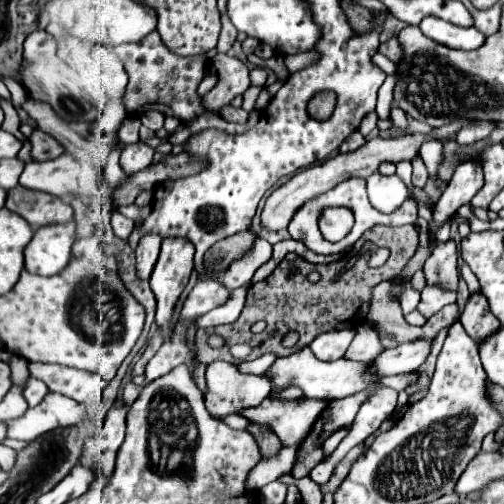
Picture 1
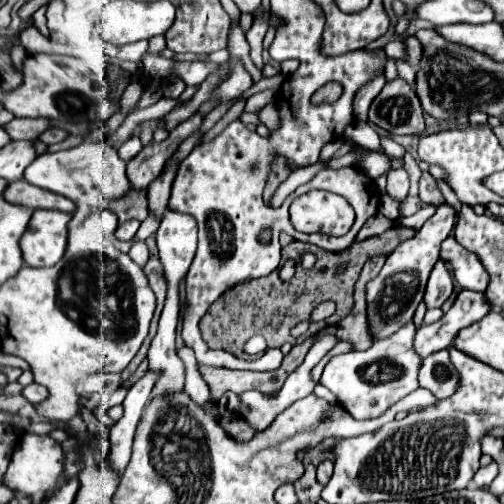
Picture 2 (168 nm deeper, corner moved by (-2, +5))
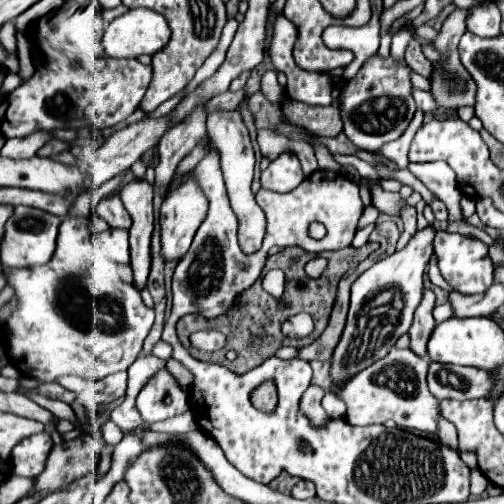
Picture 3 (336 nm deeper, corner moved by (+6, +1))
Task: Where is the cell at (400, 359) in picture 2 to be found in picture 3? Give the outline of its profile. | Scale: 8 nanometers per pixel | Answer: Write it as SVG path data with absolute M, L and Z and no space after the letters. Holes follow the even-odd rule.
M392 346L392 350L368 366L368 370L356 374L356 378L348 378L344 386L336 392L338 398L346 404L346 420L354 426L368 424L384 424L386 420L394 420L396 426L406 428L410 432L418 432L422 436L436 436L438 430L438 400L428 392L426 386L426 370L428 360L412 354L408 348ZM392 388L398 388L394 392Z

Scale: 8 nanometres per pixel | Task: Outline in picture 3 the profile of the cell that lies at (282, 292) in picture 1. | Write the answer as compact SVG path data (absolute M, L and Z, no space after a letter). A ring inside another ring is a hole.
M368 242L364 244L362 248L354 248L354 246L348 246L344 250L338 250L338 252L320 252L318 256L324 256L328 260L328 268L324 270L324 274L314 280L314 278L308 278L306 272L304 272L304 264L308 260L312 260L316 254L308 254L306 250L300 250L298 246L288 246L284 248L282 252L274 254L268 258L268 264L266 264L266 272L268 270L274 270L274 268L280 268L284 270L286 274L286 290L282 294L282 298L274 298L272 294L264 292L262 288L262 282L256 280L248 290L244 290L244 294L240 298L236 298L236 306L232 306L232 310L228 310L228 314L222 314L220 318L214 318L214 320L208 320L208 318L200 318L200 314L190 314L190 316L184 316L180 322L178 322L178 336L180 340L184 342L184 346L190 348L190 354L196 356L198 360L208 360L208 362L218 362L222 366L226 366L228 370L236 372L236 374L244 374L246 370L262 364L262 360L274 356L274 352L288 344L288 346L294 346L294 348L300 348L300 346L306 346L310 344L312 340L316 340L322 330L326 328L328 324L328 318L330 318L330 312L332 312L332 306L334 306L334 300L336 300L336 286L342 278L342 274L346 274L346 270L350 270L352 266L358 266L368 254L372 254L374 250L378 250L378 244L374 242ZM292 258L296 258L296 262L292 262ZM298 312L310 312L312 320L314 320L314 332L306 338L288 338L282 334L280 326L284 320L288 320L290 316L298 314ZM206 328L212 328L212 330L218 330L226 336L226 346L218 352L200 352L198 348L192 346L190 342L190 334L198 332L198 330L206 330ZM260 334L264 334L262 338L258 338ZM228 350L238 350L238 358L234 362L226 360L226 352Z

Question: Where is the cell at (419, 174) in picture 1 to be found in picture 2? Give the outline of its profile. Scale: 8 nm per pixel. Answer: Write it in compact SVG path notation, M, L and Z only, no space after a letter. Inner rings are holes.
M422 172L422 178L420 178L420 200L426 204L434 204L434 206L446 204L442 192L438 190L436 182L432 180L432 176L428 172Z

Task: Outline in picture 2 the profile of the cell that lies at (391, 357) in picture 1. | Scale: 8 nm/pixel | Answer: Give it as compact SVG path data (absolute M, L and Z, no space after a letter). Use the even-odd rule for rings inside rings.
M462 290L452 308L434 324L422 326L416 332L414 338L414 346L416 352L426 358L428 354L434 354L436 350L444 350L452 344L452 338L456 338L456 334L464 328L470 326L472 322L478 322L480 318L484 318L490 312L492 304L486 298L486 294L480 292L472 292L472 290Z

